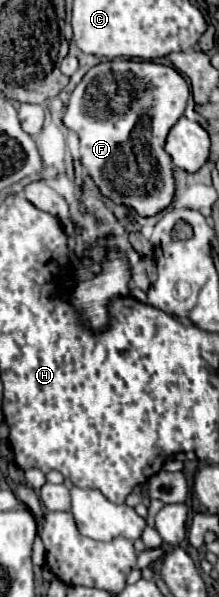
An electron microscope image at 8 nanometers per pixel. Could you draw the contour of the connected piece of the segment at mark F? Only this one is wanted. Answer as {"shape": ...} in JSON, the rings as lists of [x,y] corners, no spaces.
{"shape":[[[113,59],[95,65],[87,71],[83,81],[71,93],[63,123],[73,129],[81,139],[81,163],[89,177],[113,203],[133,207],[139,215],[149,217],[165,209],[173,201],[175,181],[171,171],[171,157],[163,151],[169,129],[183,115],[189,97],[189,85],[185,77],[167,65],[151,61]]]}

